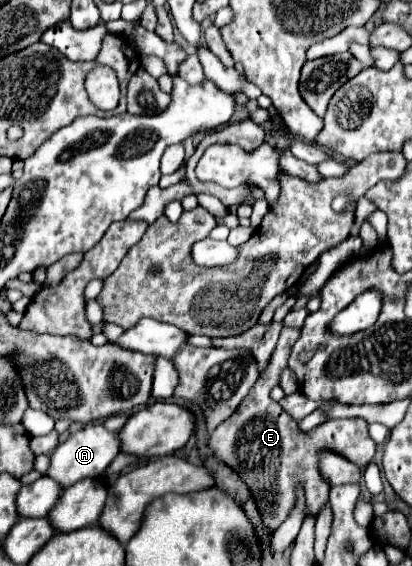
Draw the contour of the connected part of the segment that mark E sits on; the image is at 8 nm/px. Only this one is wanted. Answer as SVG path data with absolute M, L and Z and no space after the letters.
M283 328L279 334L279 342L269 358L269 364L261 372L259 380L255 382L253 390L245 396L245 400L237 406L237 410L223 420L217 430L211 434L211 448L215 450L217 458L223 460L227 466L237 470L241 478L249 484L257 506L263 516L265 528L279 528L279 524L287 518L293 502L295 502L295 484L305 486L307 496L307 512L317 514L317 510L329 498L329 486L319 478L317 472L317 452L319 450L337 450L345 458L358 458L358 466L365 469L375 456L375 442L369 436L367 422L363 418L343 418L343 420L329 420L321 426L313 428L311 432L301 432L297 422L285 414L275 402L269 392L273 386L279 384L281 372L289 364L291 346L299 338L299 328Z

